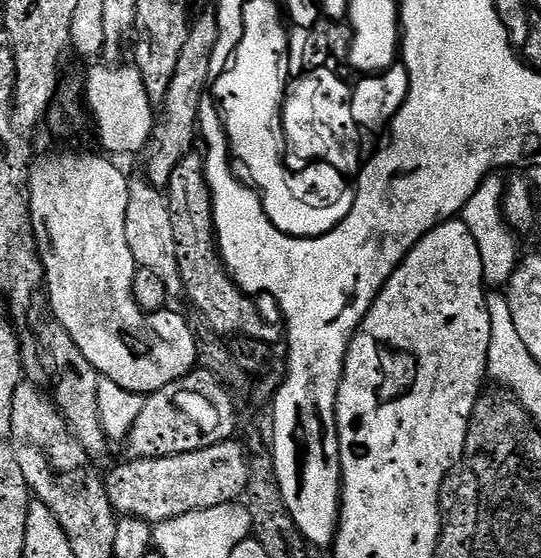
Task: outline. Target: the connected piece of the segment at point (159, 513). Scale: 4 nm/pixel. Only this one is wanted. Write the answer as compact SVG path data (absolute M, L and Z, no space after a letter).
M235 439L223 440L220 444L194 450L190 454L132 458L129 461L129 464L114 469L110 474L107 473L106 483L112 509L121 517L146 520L153 526L164 524L167 520L173 520L182 514L204 512L208 508L220 508L224 504L239 501L248 490L249 457L243 443Z

